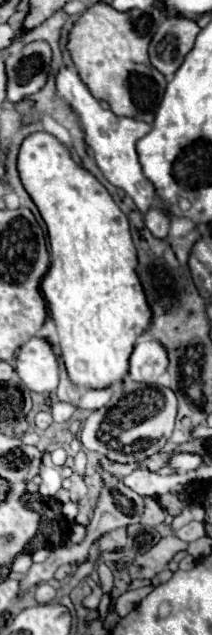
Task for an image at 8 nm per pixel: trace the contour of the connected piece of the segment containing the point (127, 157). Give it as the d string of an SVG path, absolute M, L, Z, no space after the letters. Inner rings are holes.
M62 67L54 79L56 79L58 93L62 95L62 99L66 99L70 103L72 111L78 115L78 119L82 123L84 141L94 151L96 165L102 169L102 173L106 175L106 179L112 185L124 189L134 199L140 213L148 213L148 209L152 207L152 203L156 199L156 193L154 193L154 185L142 173L142 165L140 165L138 153L136 153L136 143L150 131L150 125L130 119L130 117L118 117L112 111L102 109L100 103L92 97L88 87L78 77L78 73L68 67Z

